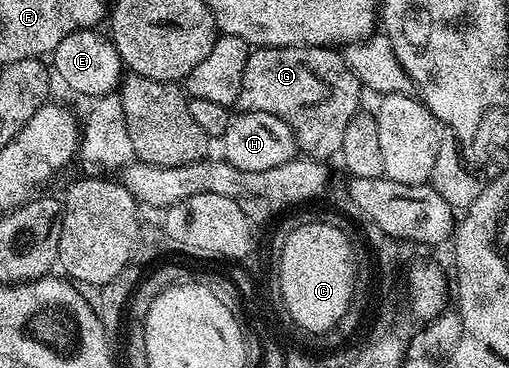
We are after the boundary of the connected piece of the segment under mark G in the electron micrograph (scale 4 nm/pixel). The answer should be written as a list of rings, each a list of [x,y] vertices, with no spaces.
[[[262,47],[253,50],[248,57],[248,65],[246,73],[242,79],[242,89],[240,90],[240,98],[238,100],[238,107],[241,112],[253,111],[254,113],[270,113],[274,117],[278,117],[286,123],[296,135],[296,141],[299,150],[305,156],[311,157],[314,160],[328,161],[333,157],[339,156],[342,149],[342,139],[346,137],[346,127],[350,125],[350,121],[361,110],[360,107],[360,91],[362,92],[362,84],[356,78],[351,69],[344,64],[344,56],[339,50],[330,47]]]

